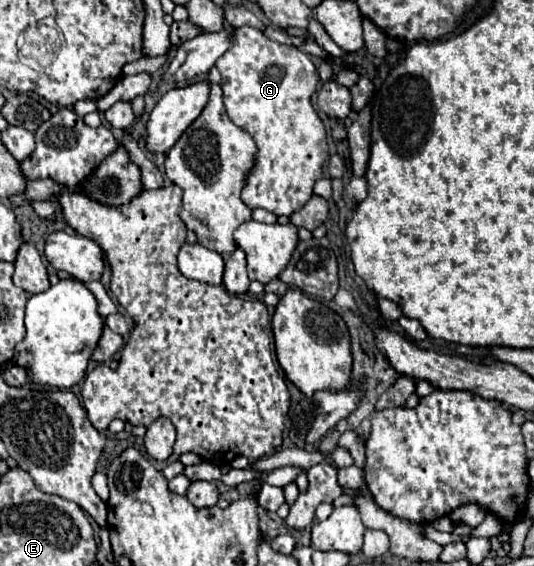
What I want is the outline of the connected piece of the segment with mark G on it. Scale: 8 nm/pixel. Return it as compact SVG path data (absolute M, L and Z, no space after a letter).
M240 26L236 28L234 44L224 52L224 56L218 58L216 68L222 74L224 106L228 118L238 128L246 130L258 146L256 168L248 176L248 182L242 190L242 202L250 208L264 208L276 216L292 216L308 202L308 198L312 198L314 182L324 176L322 166L328 160L326 130L312 106L312 94L316 92L318 84L318 72L312 60L298 48L278 44L252 26Z

